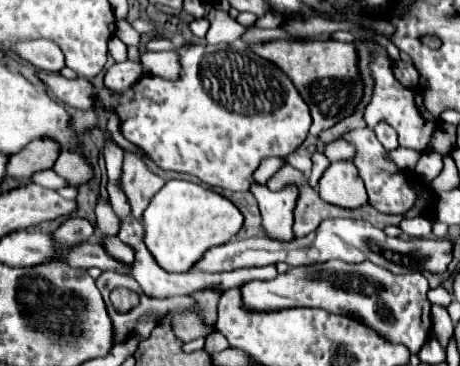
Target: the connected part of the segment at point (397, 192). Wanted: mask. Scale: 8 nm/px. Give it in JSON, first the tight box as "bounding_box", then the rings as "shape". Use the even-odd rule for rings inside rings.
{"bounding_box":[341,127,435,217],"shape":[[[365,127],[365,129],[355,129],[355,131],[349,131],[345,135],[341,135],[343,141],[351,143],[355,147],[355,157],[349,159],[357,171],[359,171],[359,177],[363,179],[365,183],[365,189],[367,189],[367,195],[369,195],[369,205],[375,207],[377,211],[381,213],[395,213],[395,215],[405,215],[407,211],[411,211],[415,205],[417,205],[417,199],[423,197],[425,199],[425,207],[423,211],[431,217],[435,217],[435,191],[433,187],[429,187],[427,183],[419,183],[417,187],[413,185],[415,183],[415,173],[411,171],[403,171],[397,167],[397,163],[387,155],[387,151],[383,149],[383,145],[379,143],[377,135],[373,133],[373,129]],[[419,191],[423,191],[423,195],[419,195]]]}

